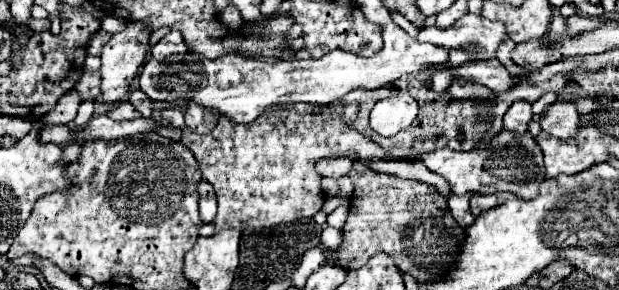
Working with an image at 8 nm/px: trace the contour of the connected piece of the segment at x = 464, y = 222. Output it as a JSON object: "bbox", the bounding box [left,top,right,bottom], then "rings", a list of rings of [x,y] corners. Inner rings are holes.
{"bbox":[448,193,474,227],"rings":[[[466,193],[466,195],[450,195],[448,197],[448,205],[450,205],[450,211],[454,213],[454,219],[458,221],[458,225],[462,227],[468,227],[474,223],[474,217],[470,213],[470,199],[472,199],[474,193]]]}

